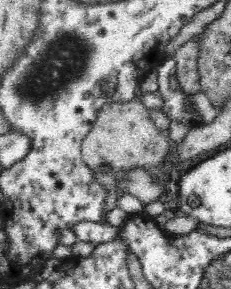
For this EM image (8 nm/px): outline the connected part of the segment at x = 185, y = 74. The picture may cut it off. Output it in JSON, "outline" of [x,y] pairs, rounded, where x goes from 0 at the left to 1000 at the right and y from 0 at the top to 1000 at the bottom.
{"outline":[[[857,135],[823,138],[775,163],[753,187],[762,211],[753,273],[766,304],[801,329],[861,322],[857,253],[848,253],[848,149]]]}

